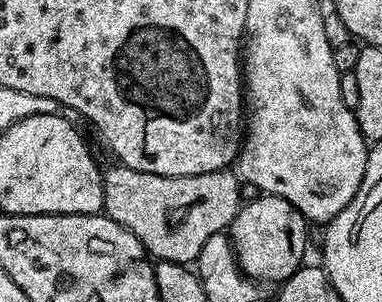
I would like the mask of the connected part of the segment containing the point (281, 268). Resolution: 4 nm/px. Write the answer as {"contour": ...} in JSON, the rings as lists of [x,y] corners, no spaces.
{"contour":[[[264,194],[254,195],[254,200],[242,203],[241,208],[235,214],[232,224],[227,229],[229,241],[233,243],[233,249],[237,255],[237,261],[241,271],[251,277],[252,280],[259,280],[262,284],[270,286],[280,285],[291,274],[295,274],[297,269],[302,267],[305,256],[305,243],[309,240],[309,228],[305,216],[278,196],[266,196]]]}

